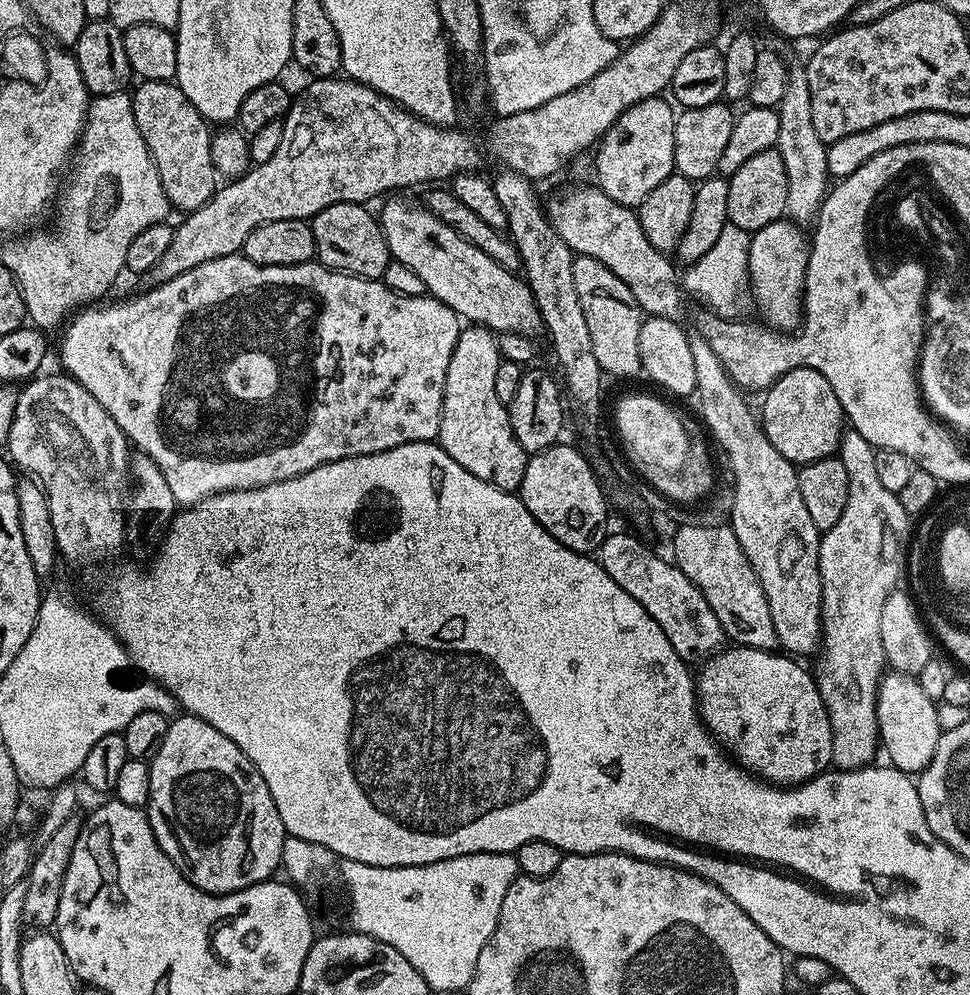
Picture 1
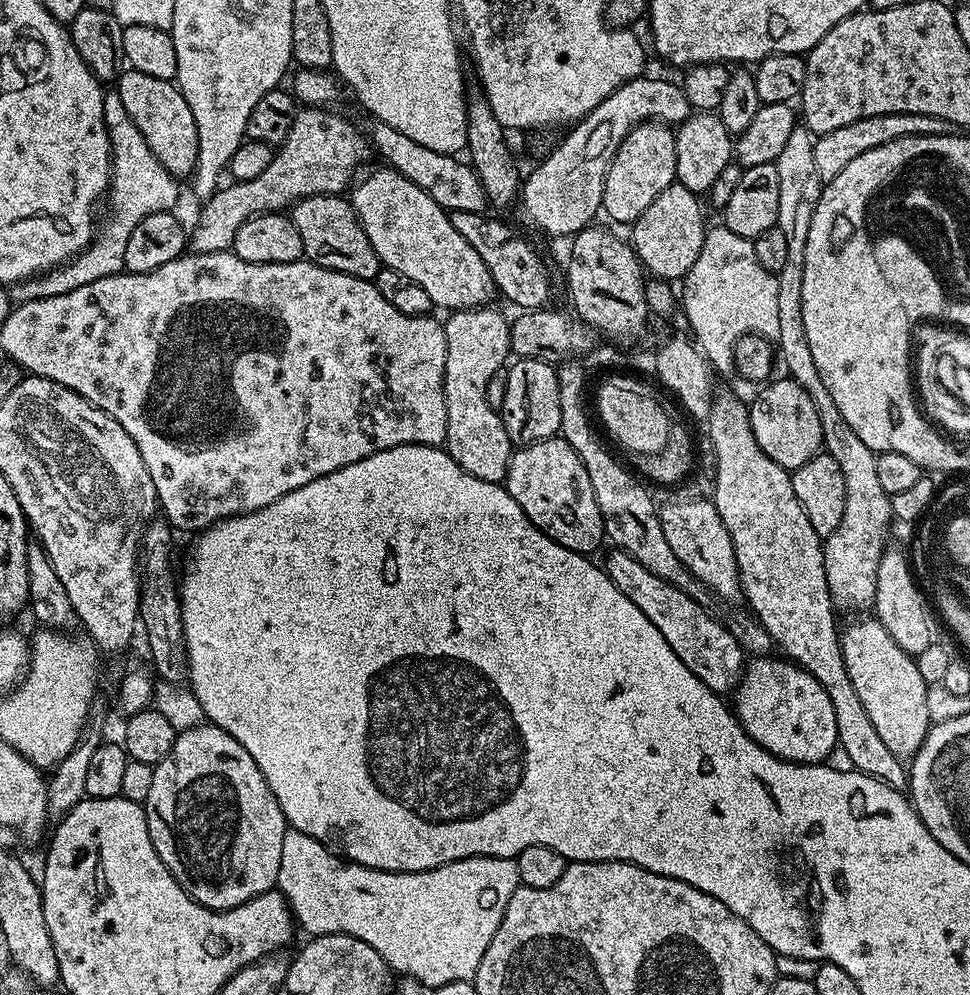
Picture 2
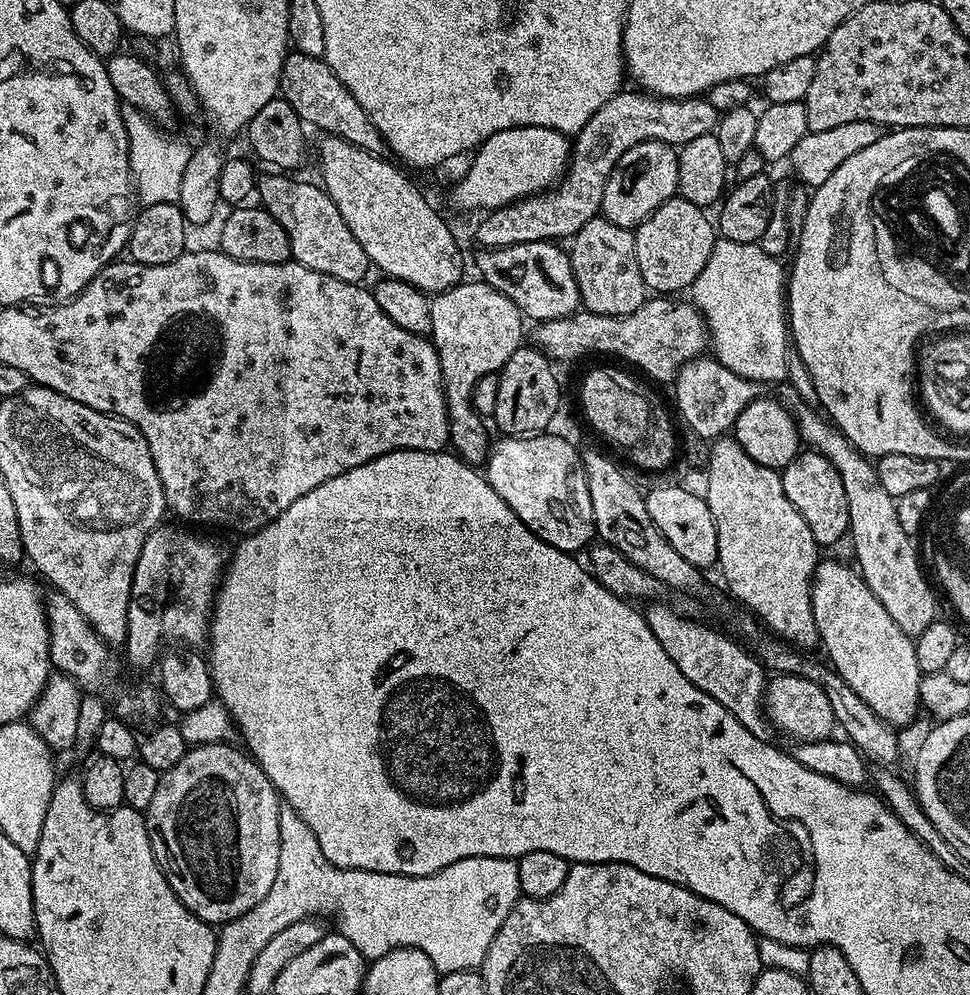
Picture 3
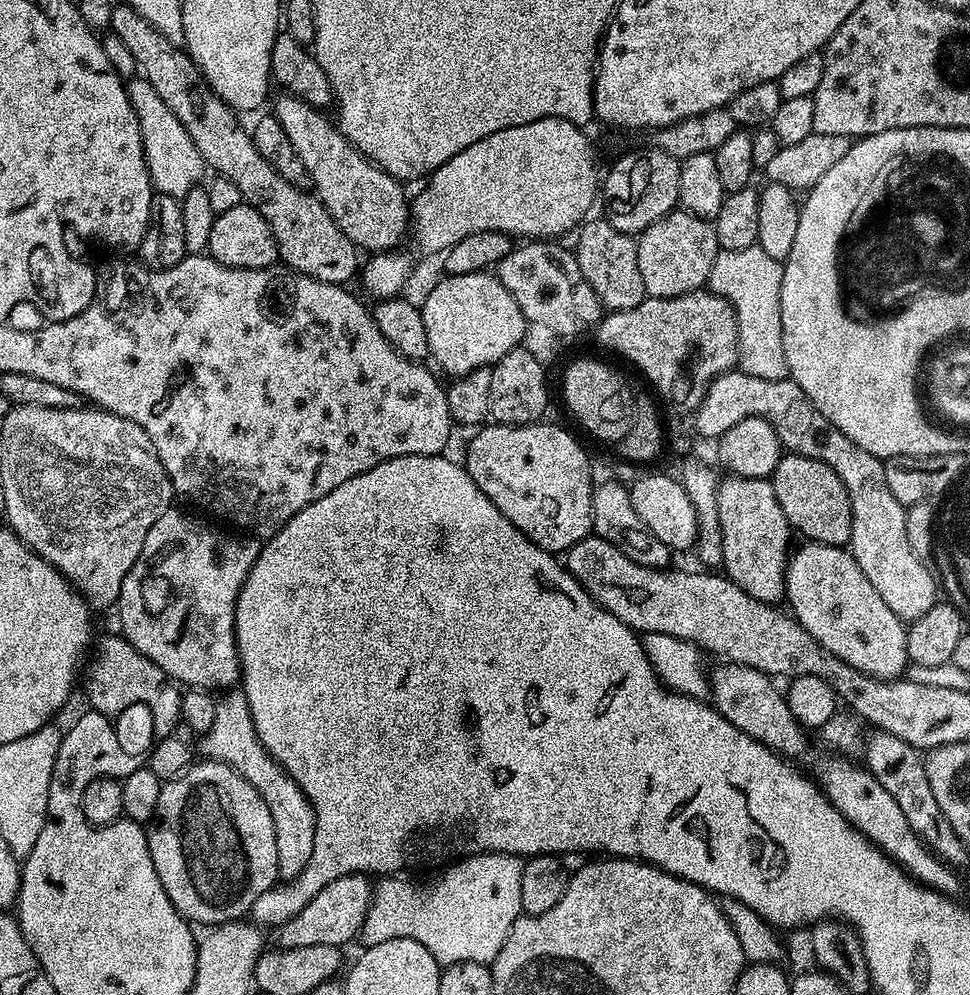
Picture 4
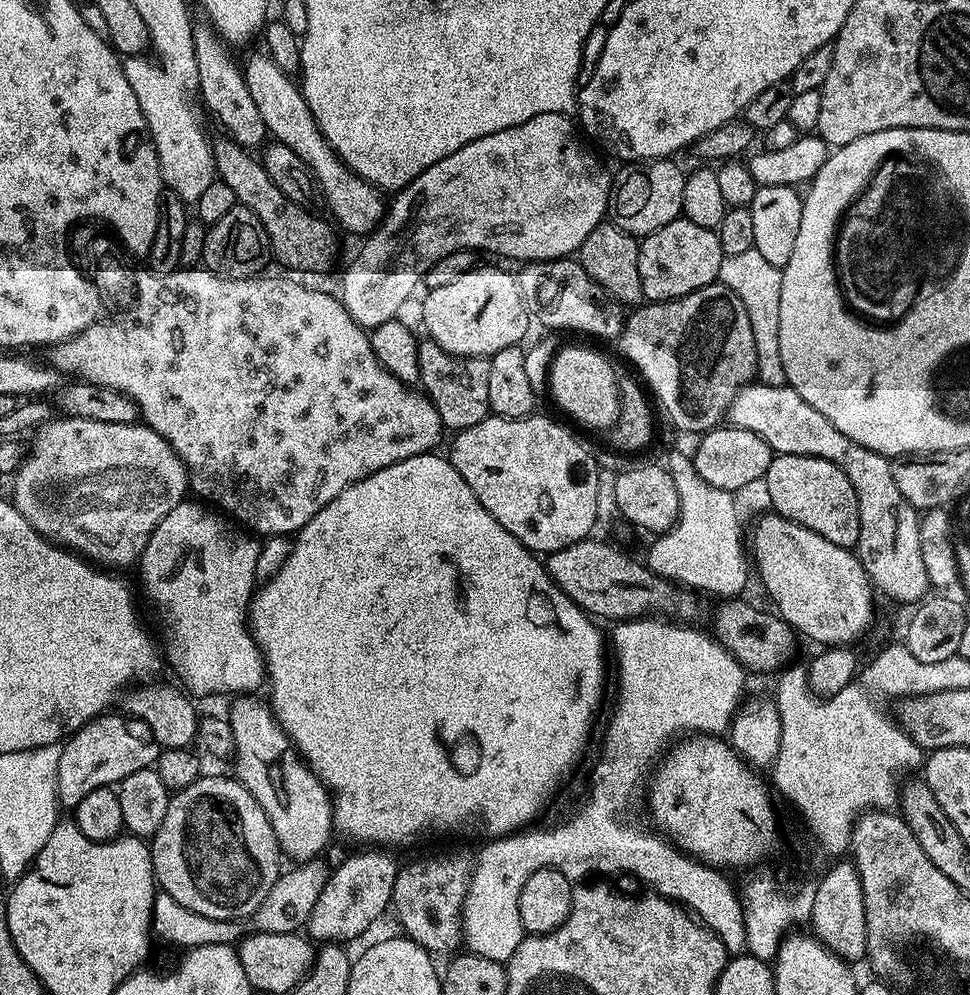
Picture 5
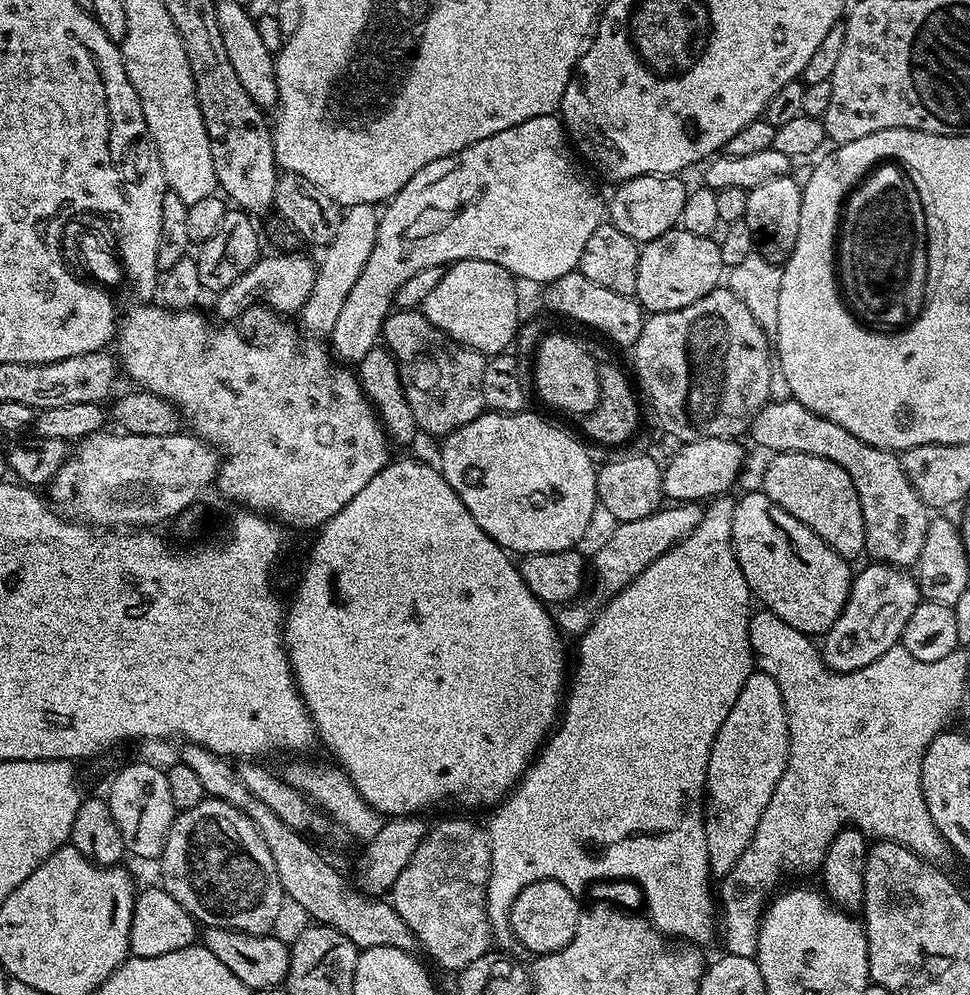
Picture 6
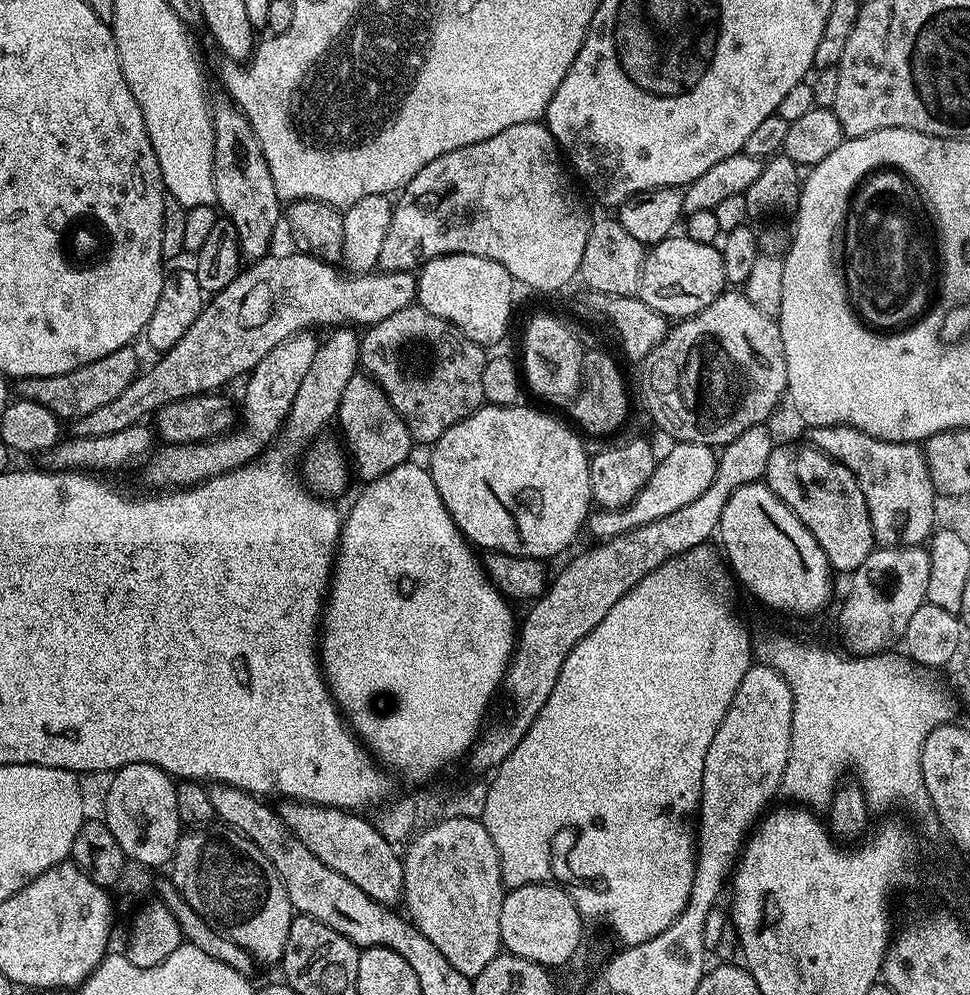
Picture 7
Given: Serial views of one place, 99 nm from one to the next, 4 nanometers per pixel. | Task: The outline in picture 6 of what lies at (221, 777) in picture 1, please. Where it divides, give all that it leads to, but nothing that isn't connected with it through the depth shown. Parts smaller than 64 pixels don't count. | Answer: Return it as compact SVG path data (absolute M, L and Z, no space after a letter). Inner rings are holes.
M205 798L196 806L177 811L166 846L158 858L159 864L159 883L171 894L174 902L188 911L193 920L210 928L227 928L262 936L275 929L272 927L286 905L284 888L278 882L278 870L274 870L274 858L270 858L262 834L245 812L230 806L225 800Z

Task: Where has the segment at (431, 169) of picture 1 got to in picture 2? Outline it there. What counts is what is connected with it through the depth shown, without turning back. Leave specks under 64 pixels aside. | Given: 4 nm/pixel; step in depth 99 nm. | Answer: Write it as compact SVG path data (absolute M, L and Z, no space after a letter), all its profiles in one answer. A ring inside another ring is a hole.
M301 107L294 118L294 126L290 126L290 134L286 134L286 138L275 149L270 166L266 166L266 170L262 170L258 178L229 183L229 188L221 187L209 200L203 201L201 208L204 209L201 210L196 225L193 228L191 225L190 228L190 248L193 253L229 251L238 226L242 226L242 222L246 222L251 216L259 216L261 212L280 212L308 196L335 196L343 193L343 188L347 189L353 183L352 175L355 174L356 167L367 158L368 152L370 156L370 140L346 117L332 111L336 110Z

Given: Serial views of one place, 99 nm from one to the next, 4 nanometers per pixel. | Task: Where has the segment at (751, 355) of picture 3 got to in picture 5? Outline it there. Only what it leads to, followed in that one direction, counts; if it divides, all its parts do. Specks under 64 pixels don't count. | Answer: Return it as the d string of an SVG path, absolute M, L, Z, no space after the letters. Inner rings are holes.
M754 247L742 250L742 254L725 256L718 277L719 283L725 284L730 290L734 290L734 294L738 294L738 298L742 298L742 306L746 306L746 314L750 314L750 330L754 330L756 343L755 379L766 386L779 388L785 387L788 383L778 342L783 277L783 271L770 266L770 262L766 262L766 258L762 258L762 254L758 254Z

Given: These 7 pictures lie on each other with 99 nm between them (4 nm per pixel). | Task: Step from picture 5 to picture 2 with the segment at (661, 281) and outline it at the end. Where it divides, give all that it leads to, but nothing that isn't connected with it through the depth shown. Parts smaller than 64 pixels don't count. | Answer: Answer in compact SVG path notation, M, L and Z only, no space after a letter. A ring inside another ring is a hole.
M673 182L646 206L644 213L630 225L630 243L637 260L645 269L648 268L657 280L665 282L683 281L684 275L694 266L702 250L706 223L704 212L700 209L701 197L695 192L686 190L678 182Z

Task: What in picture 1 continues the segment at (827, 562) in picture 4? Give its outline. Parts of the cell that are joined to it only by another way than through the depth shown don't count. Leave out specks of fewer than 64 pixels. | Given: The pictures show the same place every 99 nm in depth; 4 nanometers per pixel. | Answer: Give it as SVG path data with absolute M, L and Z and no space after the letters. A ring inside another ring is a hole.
M889 671L880 681L880 692L876 696L876 717L880 730L882 752L888 755L887 763L900 772L919 774L926 766L930 766L930 758L934 758L934 750L938 750L940 727L938 726L937 701L926 698L922 694L919 679L914 676L903 676L900 672Z

